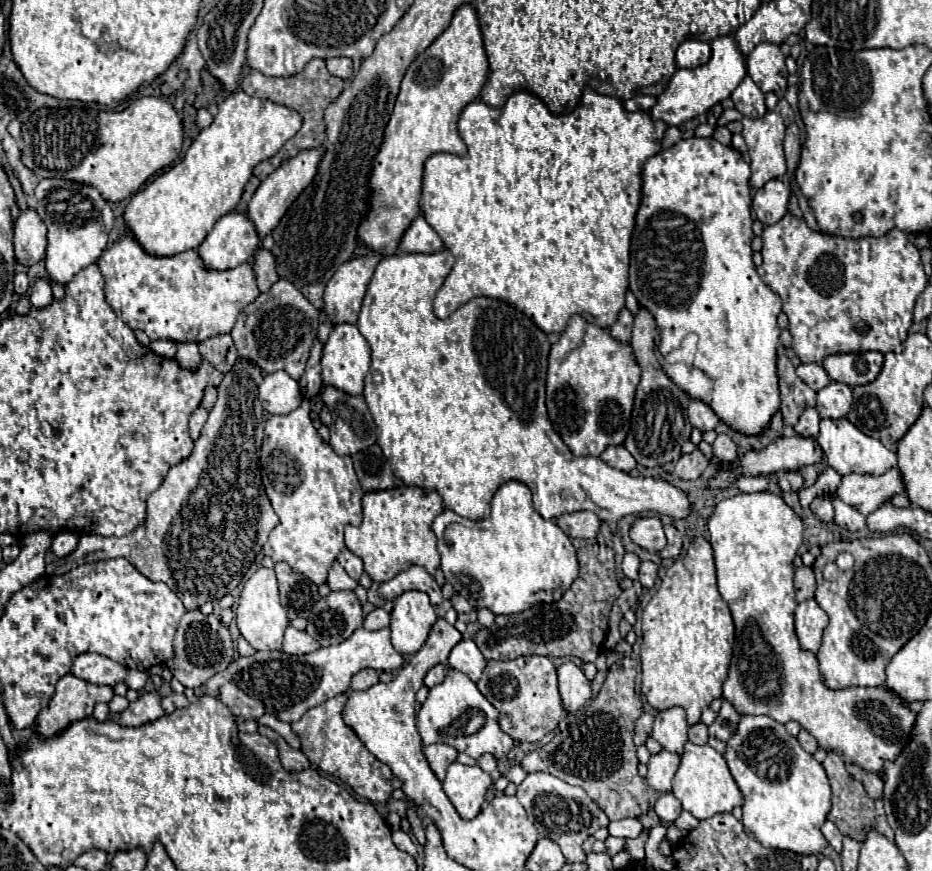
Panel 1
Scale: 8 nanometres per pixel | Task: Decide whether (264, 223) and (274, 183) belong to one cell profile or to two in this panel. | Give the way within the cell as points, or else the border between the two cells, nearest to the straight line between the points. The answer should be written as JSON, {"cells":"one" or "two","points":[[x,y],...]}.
{"cells":"one","points":[[263,201]]}

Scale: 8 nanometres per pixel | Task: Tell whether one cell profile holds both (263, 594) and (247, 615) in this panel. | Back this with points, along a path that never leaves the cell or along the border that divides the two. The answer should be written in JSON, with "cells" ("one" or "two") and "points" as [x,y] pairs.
{"cells":"one","points":[[254,602]]}

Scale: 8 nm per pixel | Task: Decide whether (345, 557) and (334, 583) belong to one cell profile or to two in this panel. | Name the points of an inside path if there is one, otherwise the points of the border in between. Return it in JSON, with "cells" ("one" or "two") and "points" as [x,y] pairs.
{"cells":"two","points":[[336,561],[339,561],[339,564],[341,564],[341,566],[345,568],[347,574],[349,574],[351,578],[358,580]]}

